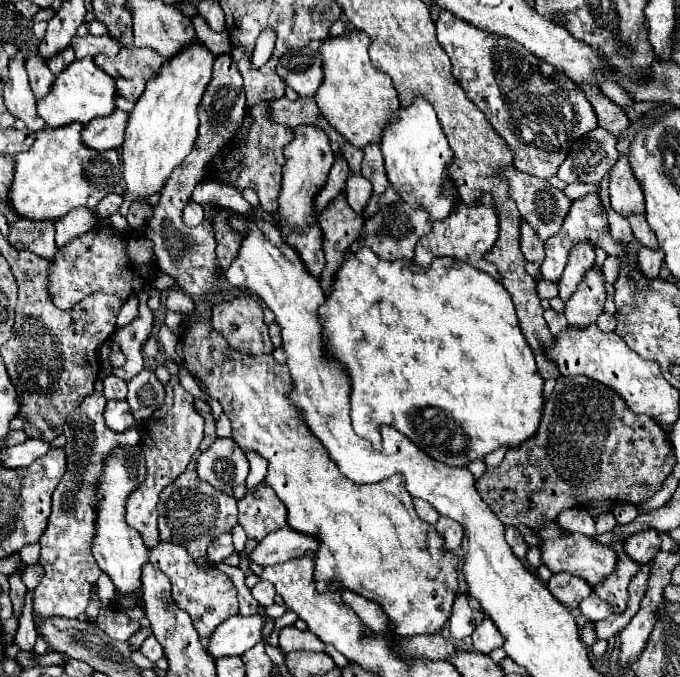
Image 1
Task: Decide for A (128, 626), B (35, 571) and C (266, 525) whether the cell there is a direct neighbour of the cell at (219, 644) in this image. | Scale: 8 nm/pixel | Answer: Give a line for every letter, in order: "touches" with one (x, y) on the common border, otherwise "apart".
A: apart
B: apart
C: apart

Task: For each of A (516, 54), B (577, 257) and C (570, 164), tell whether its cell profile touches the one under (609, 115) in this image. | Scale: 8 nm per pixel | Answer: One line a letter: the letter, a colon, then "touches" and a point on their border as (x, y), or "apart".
A: touches (590, 103)
B: apart
C: touches (608, 130)

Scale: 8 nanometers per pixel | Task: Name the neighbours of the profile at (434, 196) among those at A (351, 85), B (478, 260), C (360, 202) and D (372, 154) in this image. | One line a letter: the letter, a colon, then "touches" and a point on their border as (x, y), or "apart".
A: touches (387, 123)
B: touches (448, 213)
C: apart
D: touches (384, 165)

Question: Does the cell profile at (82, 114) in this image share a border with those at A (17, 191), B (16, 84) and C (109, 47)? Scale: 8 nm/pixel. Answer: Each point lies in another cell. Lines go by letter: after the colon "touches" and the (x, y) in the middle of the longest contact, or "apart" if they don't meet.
A: touches (66, 125)
B: touches (37, 113)
C: touches (83, 57)

